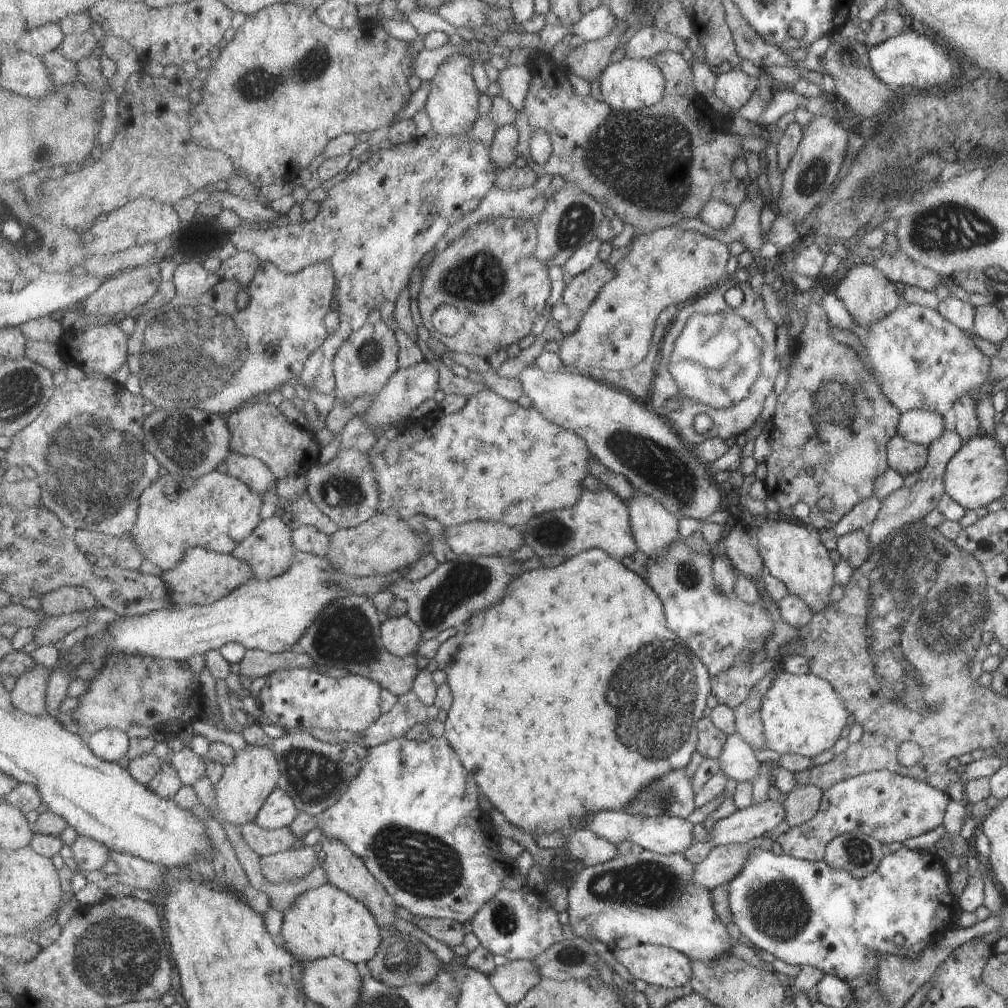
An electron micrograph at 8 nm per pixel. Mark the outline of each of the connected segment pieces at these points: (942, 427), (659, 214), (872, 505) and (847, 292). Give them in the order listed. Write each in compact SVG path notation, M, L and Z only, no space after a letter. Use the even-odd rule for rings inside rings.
M909 410L901 413L897 434L912 444L929 447L947 429L944 419L933 410Z
M666 51L655 56L652 61L665 72L669 84L666 89L665 99L660 102L660 104L654 105L653 107L644 107L640 111L622 111L614 108L606 101L596 100L594 96L580 96L580 94L574 90L574 86L572 86L572 82L570 82L570 76L568 76L564 70L559 70L557 62L550 57L542 64L537 62L530 63L529 66L533 74L533 83L531 84L531 89L526 101L525 111L523 115L518 116L514 122L518 132L521 134L519 154L528 162L528 166L536 172L537 176L546 176L546 174L550 174L550 176L560 175L562 178L568 180L569 186L578 184L582 190L593 195L593 197L598 199L604 206L611 207L616 214L624 220L626 225L634 225L639 233L652 233L656 229L661 229L662 227L673 227L674 225L678 225L680 220L684 220L684 218L696 218L702 212L702 209L705 208L707 202L713 200L722 201L734 208L741 205L747 197L746 181L739 179L737 175L733 173L733 162L737 160L738 156L744 155L741 137L734 133L726 134L722 126L724 126L724 121L727 118L716 116L716 114L712 112L712 108L706 106L706 104L700 100L700 96L698 96L694 88L694 80L692 80L692 72L690 72L691 64L688 59L686 60L682 53ZM540 130L545 131L546 134L550 133L554 145L552 158L545 165L536 162L531 147L532 139L537 136L537 131Z
M876 496L866 497L861 500L853 509L850 509L833 528L836 536L841 536L856 532L865 531L876 520L881 507L881 500Z
M859 260L858 264L852 267L838 284L835 295L842 300L853 320L868 329L896 310L900 302L903 302L896 295L898 287L899 285L890 282L879 270L876 270L872 263Z

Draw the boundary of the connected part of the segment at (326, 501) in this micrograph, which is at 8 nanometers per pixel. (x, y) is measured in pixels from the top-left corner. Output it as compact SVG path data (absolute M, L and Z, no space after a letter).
M342 447L329 463L318 463L307 476L307 491L321 511L342 529L360 526L380 512L381 488L375 464L359 448Z

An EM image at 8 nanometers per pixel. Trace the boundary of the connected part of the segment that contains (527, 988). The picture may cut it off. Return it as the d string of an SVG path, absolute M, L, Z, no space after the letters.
M509 961L488 976L510 1007L524 1002L528 993L544 980L541 969L532 961Z

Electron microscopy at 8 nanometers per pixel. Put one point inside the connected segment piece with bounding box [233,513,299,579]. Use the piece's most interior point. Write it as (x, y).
(271, 551)

